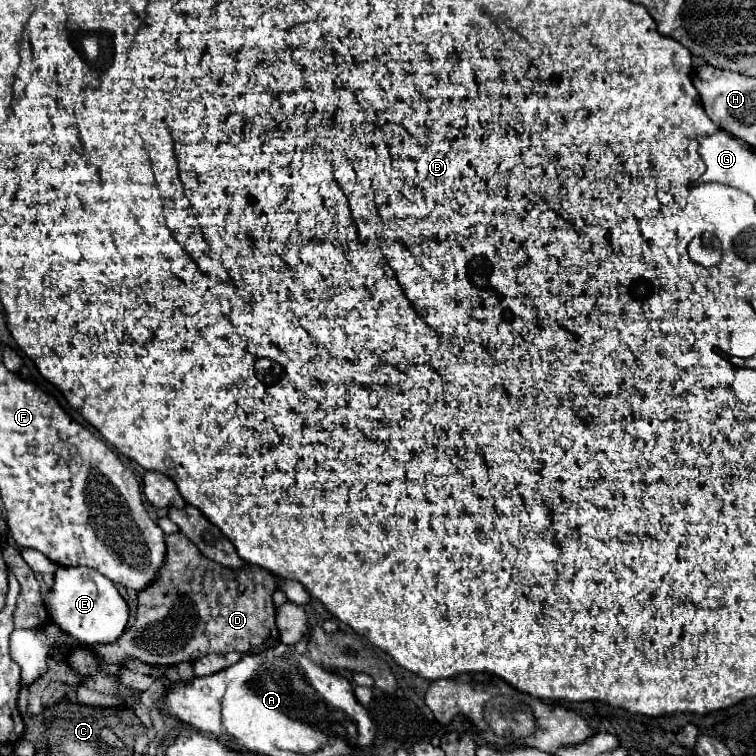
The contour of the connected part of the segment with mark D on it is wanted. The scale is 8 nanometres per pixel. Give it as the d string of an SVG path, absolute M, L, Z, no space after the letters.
M182 532L168 534L166 542L166 562L158 580L138 594L136 624L116 644L92 646L102 662L118 664L128 658L152 666L176 666L212 652L258 654L278 644L272 602L276 578L266 568L248 564L242 570L228 570L210 558L204 566L204 554Z

